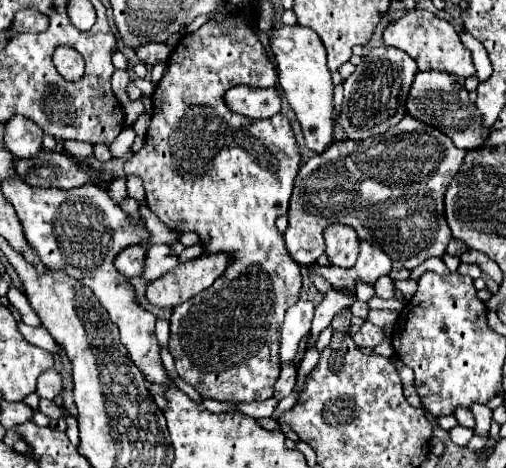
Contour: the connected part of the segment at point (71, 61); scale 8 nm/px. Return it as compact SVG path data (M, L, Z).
M58 46L54 52L54 66L66 80L80 80L84 74L84 58L68 46Z

